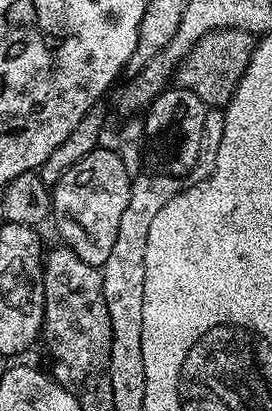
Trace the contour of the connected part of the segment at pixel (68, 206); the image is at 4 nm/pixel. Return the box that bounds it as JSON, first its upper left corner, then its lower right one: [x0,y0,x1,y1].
[51,145,133,268]

